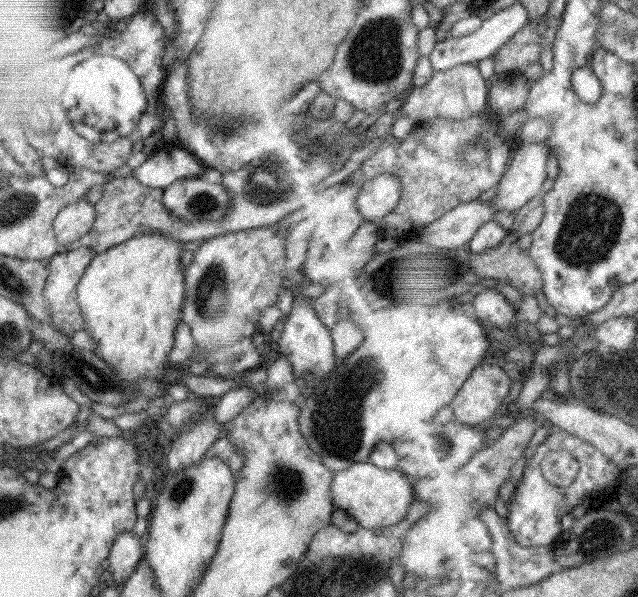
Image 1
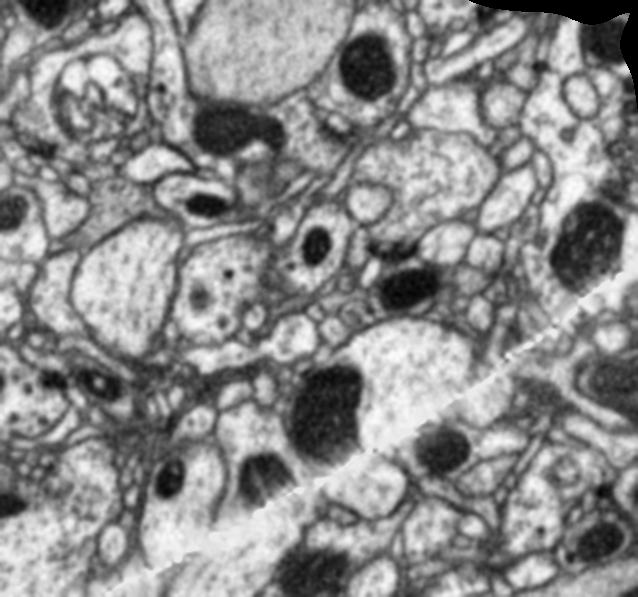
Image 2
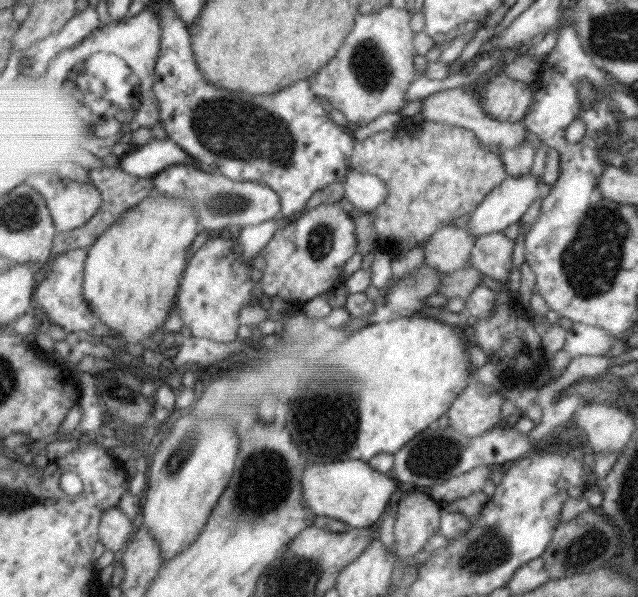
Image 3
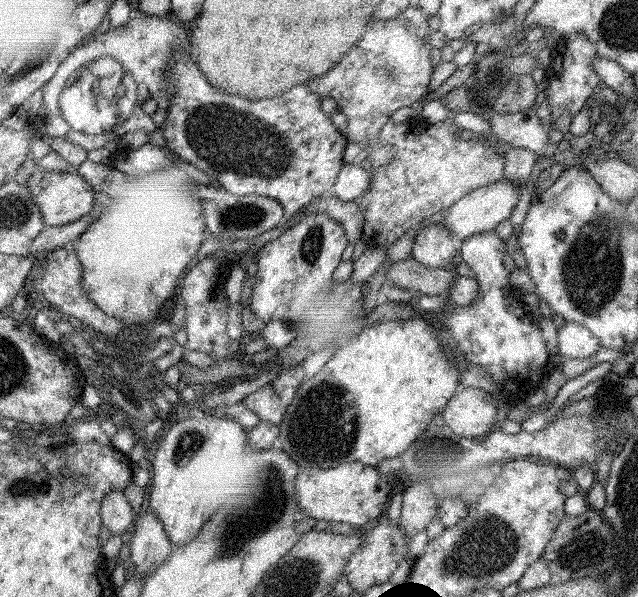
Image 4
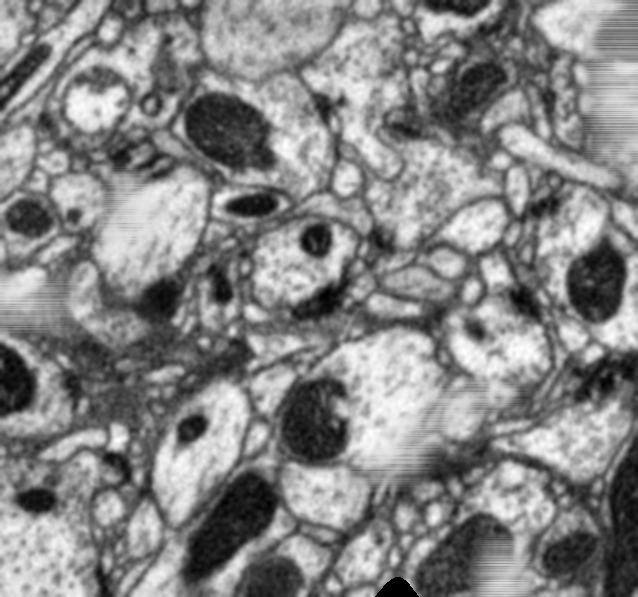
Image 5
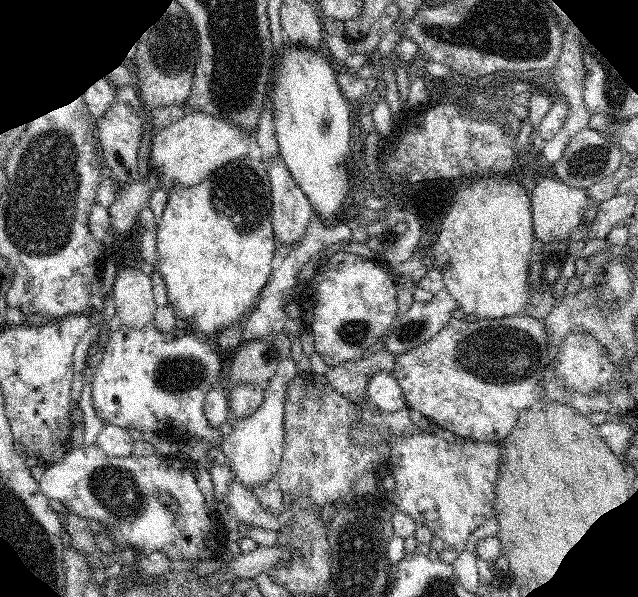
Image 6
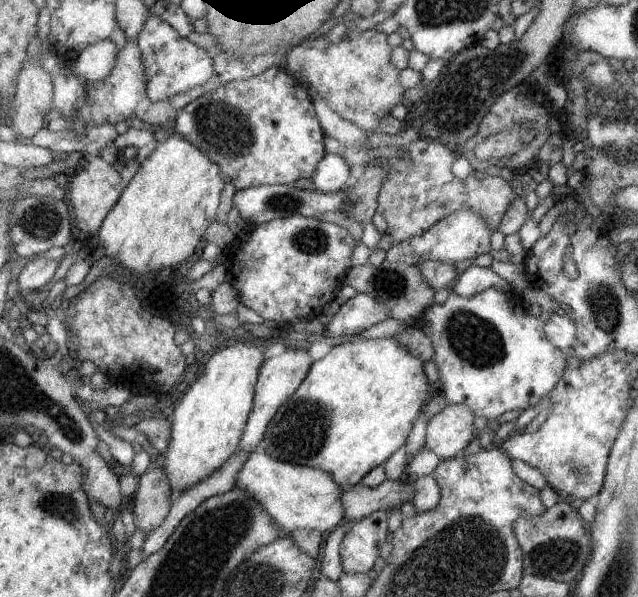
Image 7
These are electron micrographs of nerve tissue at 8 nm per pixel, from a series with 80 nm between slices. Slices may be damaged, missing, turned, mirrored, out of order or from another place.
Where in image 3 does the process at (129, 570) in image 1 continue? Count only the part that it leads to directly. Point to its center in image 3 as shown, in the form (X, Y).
(116, 530)

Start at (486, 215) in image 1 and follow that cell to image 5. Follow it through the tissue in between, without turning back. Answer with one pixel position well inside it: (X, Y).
(449, 262)

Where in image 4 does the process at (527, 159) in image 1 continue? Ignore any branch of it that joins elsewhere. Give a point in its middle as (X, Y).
(482, 211)

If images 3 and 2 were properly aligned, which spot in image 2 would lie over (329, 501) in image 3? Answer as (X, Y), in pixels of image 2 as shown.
(334, 494)

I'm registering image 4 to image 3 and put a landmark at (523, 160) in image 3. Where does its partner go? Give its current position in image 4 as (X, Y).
(526, 152)

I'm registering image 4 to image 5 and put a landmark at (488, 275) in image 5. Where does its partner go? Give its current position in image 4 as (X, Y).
(477, 269)

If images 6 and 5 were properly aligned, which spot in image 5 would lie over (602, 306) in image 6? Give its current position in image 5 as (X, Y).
(119, 96)

